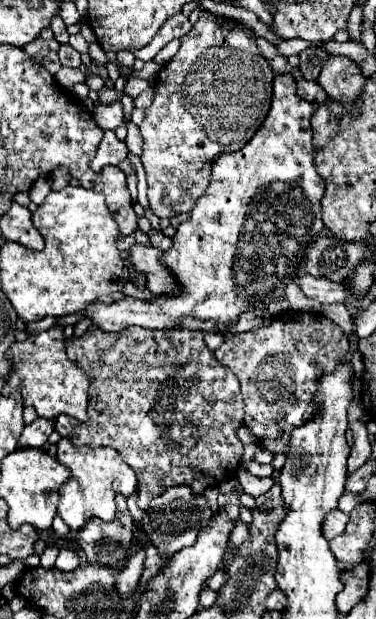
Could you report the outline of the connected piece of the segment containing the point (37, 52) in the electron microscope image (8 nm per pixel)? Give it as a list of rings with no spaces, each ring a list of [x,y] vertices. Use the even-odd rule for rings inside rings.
[[[36,38],[34,42],[30,42],[28,46],[24,46],[22,50],[40,66],[44,66],[50,74],[56,74],[60,68],[60,60],[58,60],[58,42],[54,38]]]

